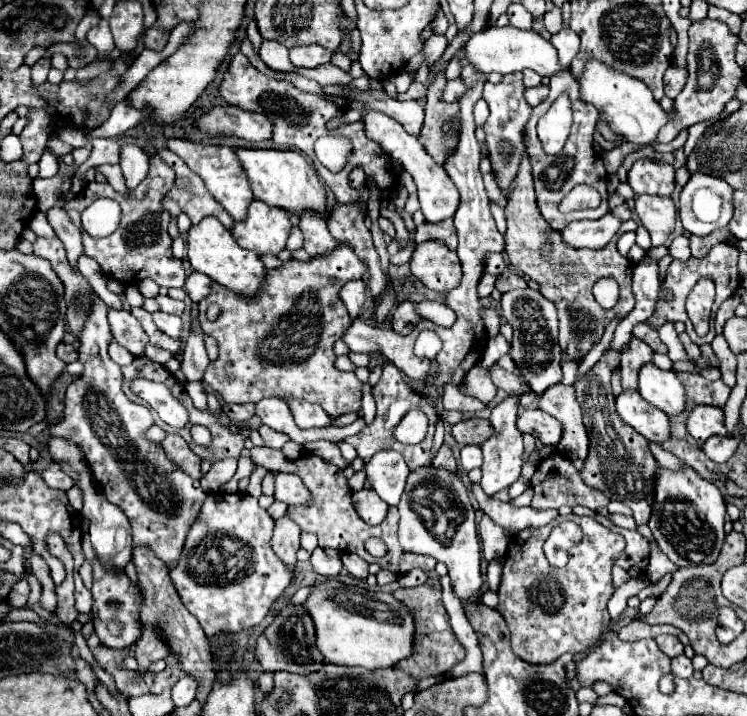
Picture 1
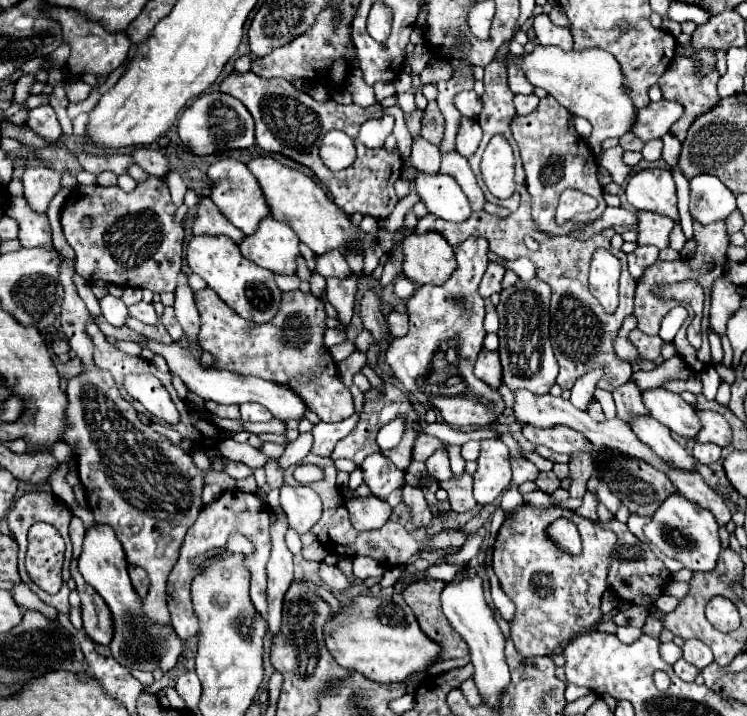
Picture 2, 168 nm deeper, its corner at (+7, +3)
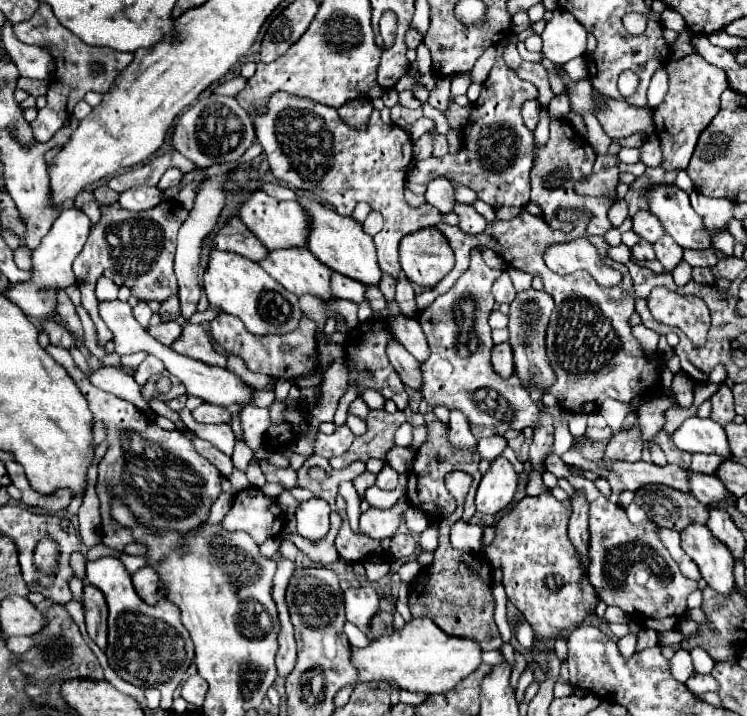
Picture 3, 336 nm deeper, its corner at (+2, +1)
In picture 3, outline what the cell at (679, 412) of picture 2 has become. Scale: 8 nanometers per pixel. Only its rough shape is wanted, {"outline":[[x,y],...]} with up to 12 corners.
{"outline":[[689,417],[673,433],[679,449],[729,457],[719,423]]}

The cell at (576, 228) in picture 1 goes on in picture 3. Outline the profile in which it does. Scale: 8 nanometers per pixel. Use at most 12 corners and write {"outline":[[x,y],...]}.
{"outline":[[649,211],[631,217],[633,231],[655,243],[665,233]]}

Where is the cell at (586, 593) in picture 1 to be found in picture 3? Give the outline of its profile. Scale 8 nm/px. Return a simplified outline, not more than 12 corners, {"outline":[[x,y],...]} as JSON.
{"outline":[[549,491],[495,523],[485,555],[535,645],[599,603]]}

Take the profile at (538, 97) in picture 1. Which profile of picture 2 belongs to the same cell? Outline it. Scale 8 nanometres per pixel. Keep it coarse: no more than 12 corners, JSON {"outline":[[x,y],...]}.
{"outline":[[516,95],[514,107],[518,115],[528,115],[538,107],[538,97]]}

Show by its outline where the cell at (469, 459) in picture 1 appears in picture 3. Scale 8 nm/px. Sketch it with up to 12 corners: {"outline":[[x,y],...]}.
{"outline":[[505,437],[479,439],[481,459],[493,461],[507,447]]}

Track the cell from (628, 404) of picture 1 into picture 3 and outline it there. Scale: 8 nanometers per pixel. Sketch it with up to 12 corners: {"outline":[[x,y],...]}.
{"outline":[[707,473],[689,475],[691,495],[705,503],[731,497],[725,485]]}

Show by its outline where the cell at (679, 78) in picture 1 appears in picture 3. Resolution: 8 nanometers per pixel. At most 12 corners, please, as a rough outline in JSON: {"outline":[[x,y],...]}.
{"outline":[[697,53],[667,65],[655,109],[661,167],[689,165],[719,113],[723,69]]}

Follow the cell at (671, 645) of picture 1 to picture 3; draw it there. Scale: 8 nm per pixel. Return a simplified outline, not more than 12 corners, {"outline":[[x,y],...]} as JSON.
{"outline":[[679,649],[671,665],[671,675],[685,683],[695,671],[689,651]]}

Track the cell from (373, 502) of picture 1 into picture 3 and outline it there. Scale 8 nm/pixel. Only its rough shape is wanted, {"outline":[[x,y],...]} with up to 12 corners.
{"outline":[[405,495],[389,509],[369,507],[359,531],[373,539],[393,537],[407,511]]}

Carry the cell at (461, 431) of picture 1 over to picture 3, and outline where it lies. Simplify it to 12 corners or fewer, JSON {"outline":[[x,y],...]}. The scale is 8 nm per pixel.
{"outline":[[393,447],[387,463],[397,473],[407,473],[417,451],[411,447]]}

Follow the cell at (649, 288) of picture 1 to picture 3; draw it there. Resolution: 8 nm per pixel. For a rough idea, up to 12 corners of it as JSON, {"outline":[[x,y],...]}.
{"outline":[[645,239],[631,249],[637,261],[655,259],[651,243]]}

